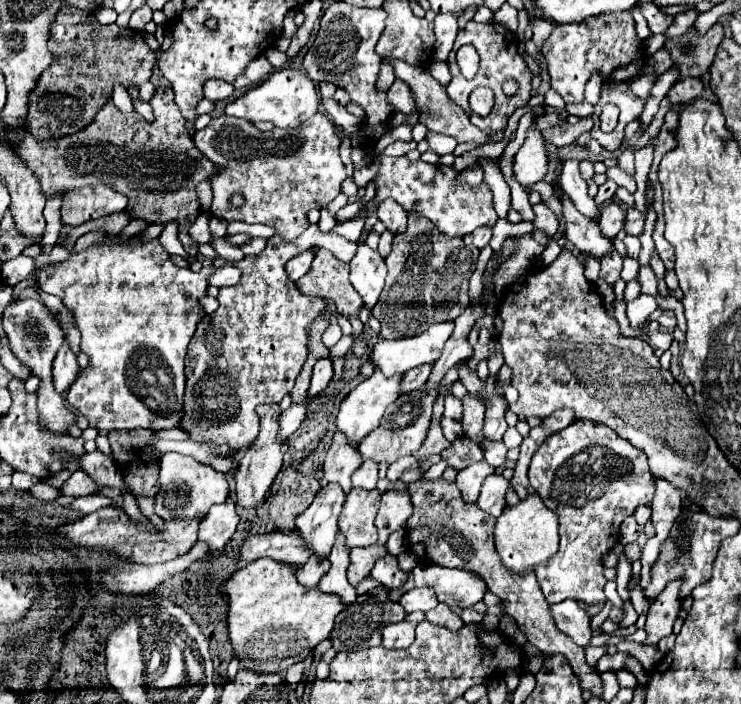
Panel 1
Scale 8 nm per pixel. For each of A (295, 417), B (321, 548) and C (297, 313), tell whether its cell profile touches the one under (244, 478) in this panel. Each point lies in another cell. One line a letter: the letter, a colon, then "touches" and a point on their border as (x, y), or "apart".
A: touches (278, 424)
B: apart
C: touches (258, 421)

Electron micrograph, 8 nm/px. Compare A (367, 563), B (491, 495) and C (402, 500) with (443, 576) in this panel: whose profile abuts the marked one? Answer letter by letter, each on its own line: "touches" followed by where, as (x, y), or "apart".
A: apart
B: apart
C: apart

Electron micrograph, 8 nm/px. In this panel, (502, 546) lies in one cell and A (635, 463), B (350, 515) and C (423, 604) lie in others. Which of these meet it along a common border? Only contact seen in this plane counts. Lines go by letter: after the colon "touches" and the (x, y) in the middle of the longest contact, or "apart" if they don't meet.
A: touches (557, 527)
B: apart
C: apart

